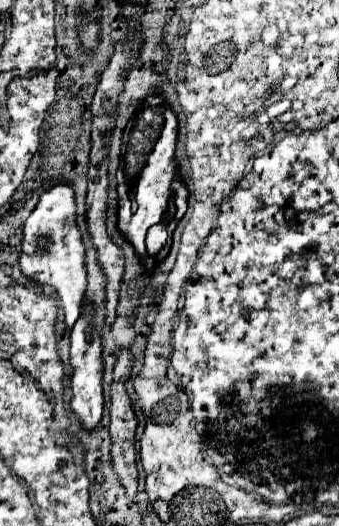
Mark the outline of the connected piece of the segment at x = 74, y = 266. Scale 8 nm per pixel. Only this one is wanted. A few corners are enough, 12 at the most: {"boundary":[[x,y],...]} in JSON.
{"boundary":[[74,190],[44,192],[24,224],[20,270],[82,314],[84,246]]}

